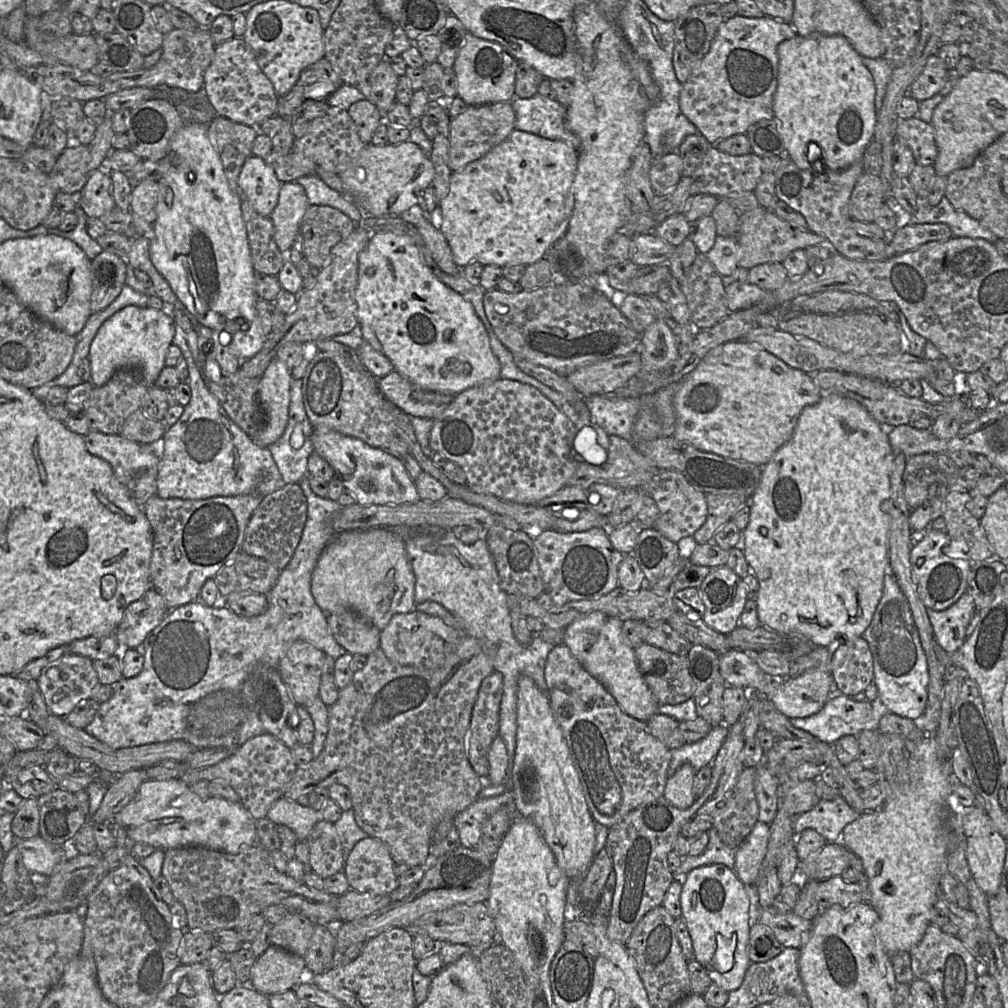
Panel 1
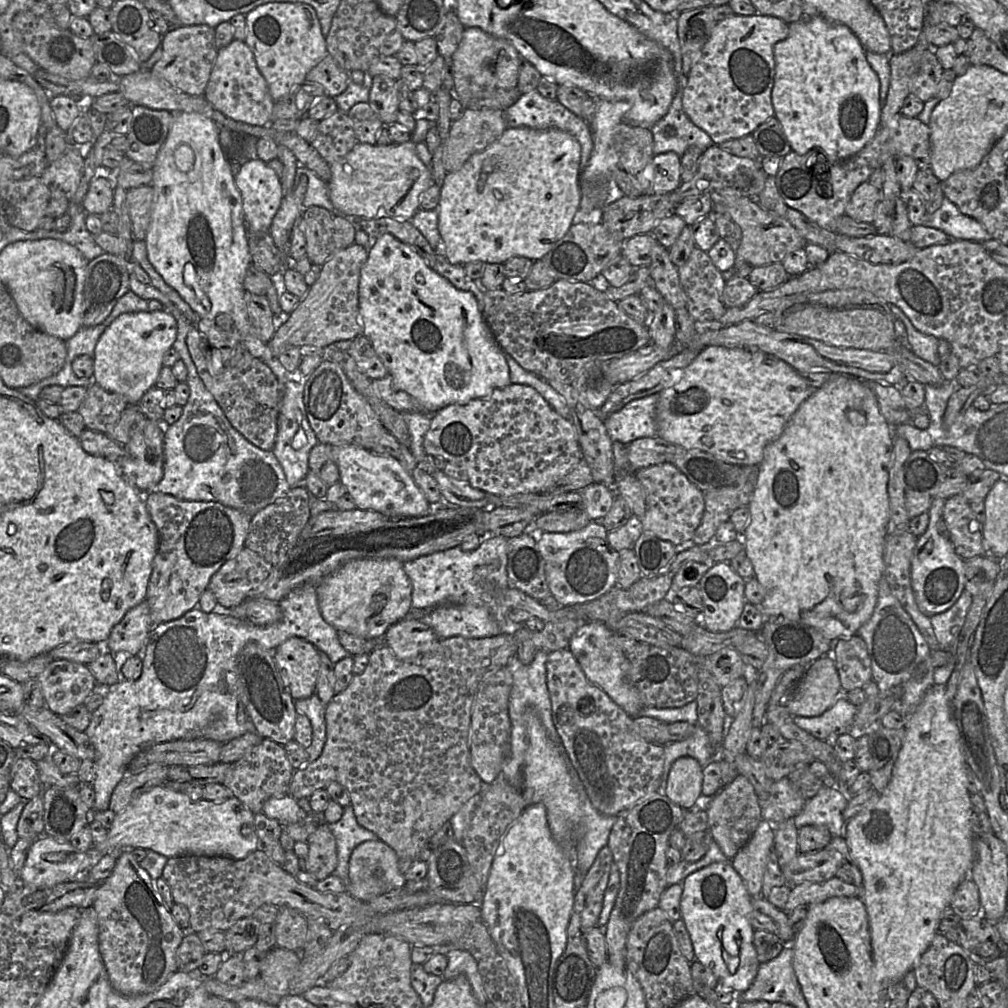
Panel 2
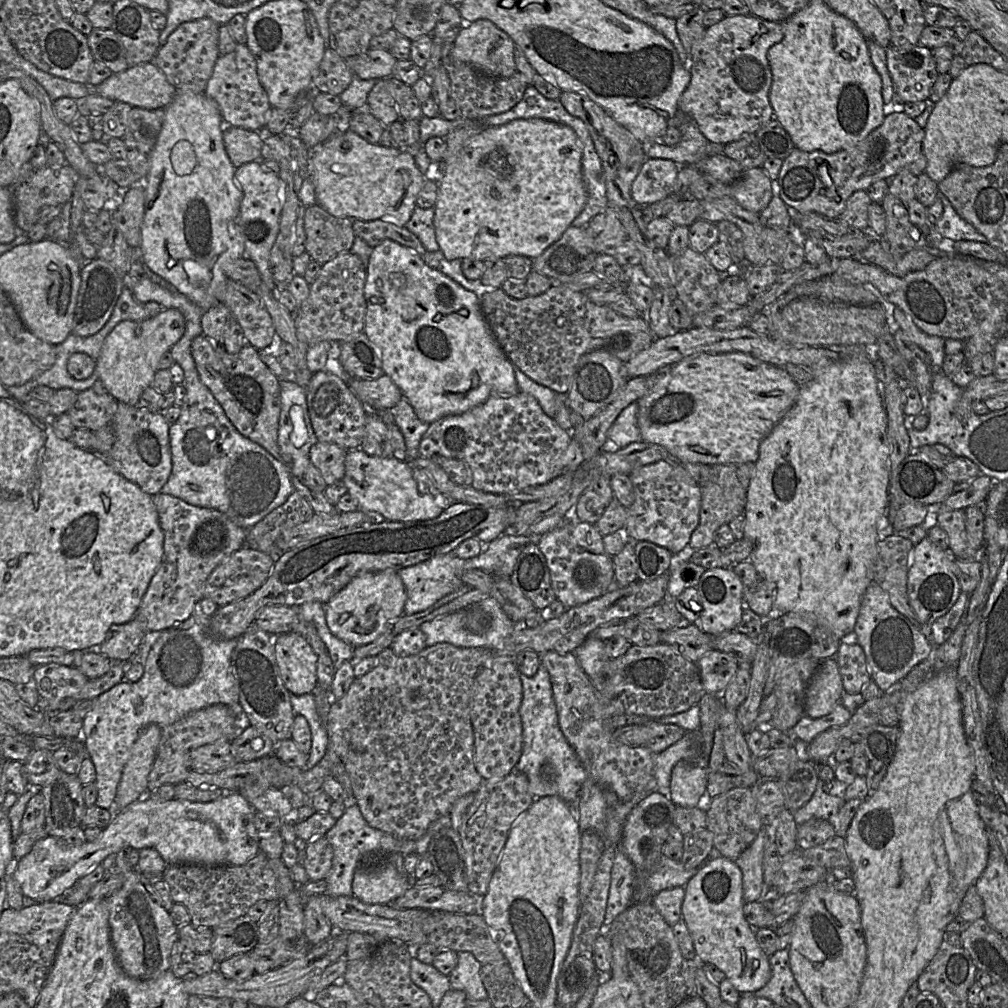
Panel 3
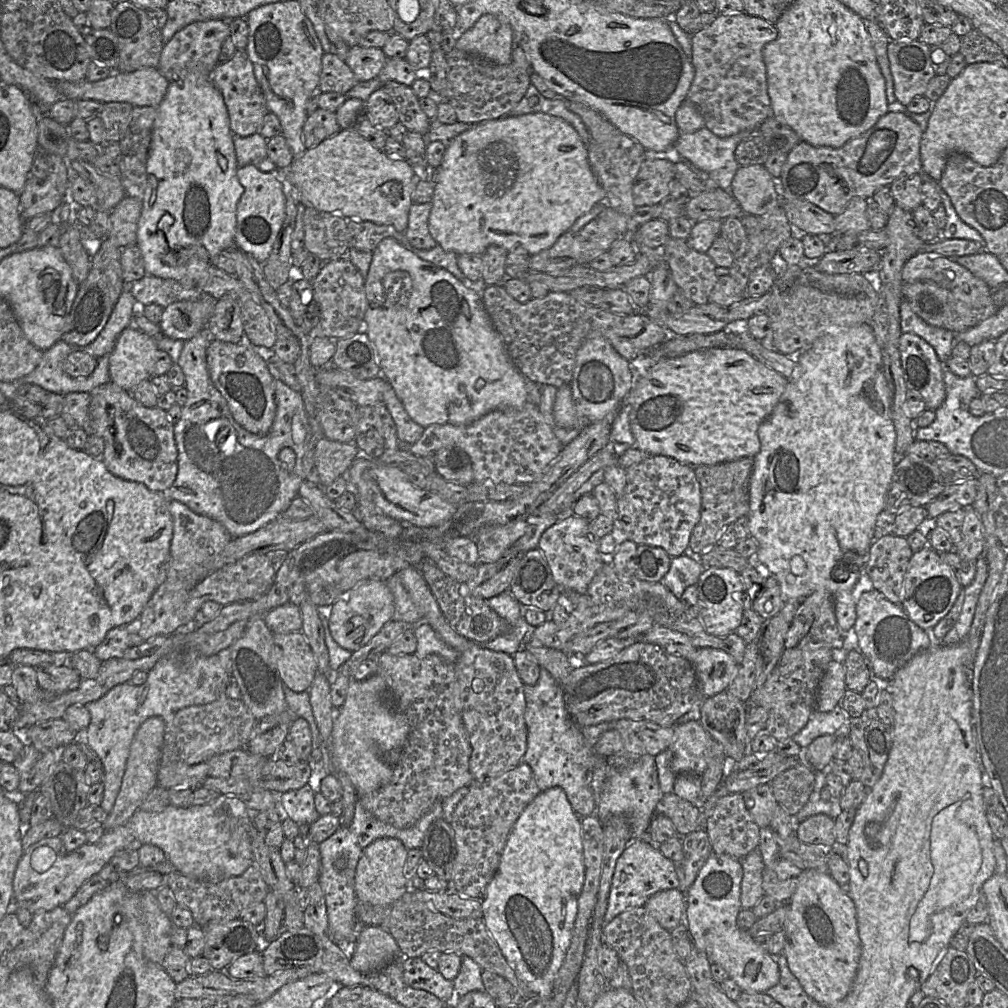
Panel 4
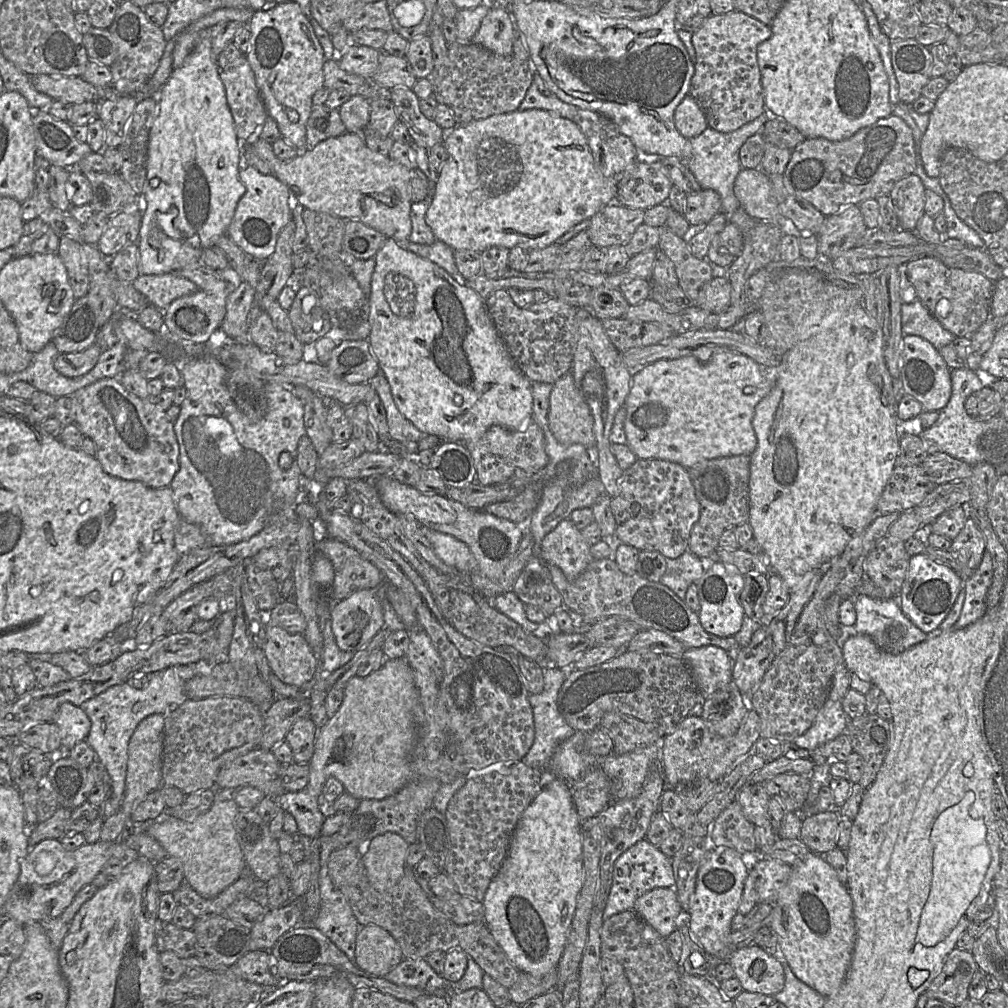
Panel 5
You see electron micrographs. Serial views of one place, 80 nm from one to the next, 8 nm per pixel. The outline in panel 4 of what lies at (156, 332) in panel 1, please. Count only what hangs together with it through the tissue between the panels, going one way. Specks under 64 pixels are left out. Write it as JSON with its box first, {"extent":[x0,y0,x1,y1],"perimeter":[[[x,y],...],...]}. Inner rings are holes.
{"extent":[109,294,217,392],"perimeter":[[[202,294],[195,301],[178,301],[163,309],[160,329],[171,339],[187,341],[200,333],[208,323],[217,299]],[[134,326],[124,329],[116,340],[115,346],[109,354],[110,381],[129,392],[141,381],[153,376],[155,352],[158,350],[155,341]]]}

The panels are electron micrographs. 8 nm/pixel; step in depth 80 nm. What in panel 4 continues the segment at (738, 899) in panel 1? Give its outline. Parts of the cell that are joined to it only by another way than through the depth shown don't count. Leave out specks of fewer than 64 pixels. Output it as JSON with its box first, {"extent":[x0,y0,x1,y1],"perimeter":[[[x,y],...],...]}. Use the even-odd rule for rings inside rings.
{"extent":[686,853,779,993],"perimeter":[[[712,853],[686,893],[686,927],[691,940],[697,948],[705,952],[708,961],[724,968],[729,974],[729,978],[739,986],[742,992],[764,993],[779,982],[779,967],[771,959],[770,954],[755,943],[748,930],[742,930],[737,926],[737,915],[742,909],[740,903],[742,878],[743,869],[740,860],[726,854]]]}

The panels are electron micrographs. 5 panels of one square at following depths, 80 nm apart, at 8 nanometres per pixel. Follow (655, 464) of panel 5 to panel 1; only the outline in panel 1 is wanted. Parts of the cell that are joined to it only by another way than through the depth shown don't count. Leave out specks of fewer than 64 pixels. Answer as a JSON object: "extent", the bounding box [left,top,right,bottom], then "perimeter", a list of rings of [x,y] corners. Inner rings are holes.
{"extent":[644,469,708,543],"perimeter":[[[661,469],[644,486],[644,491],[659,509],[659,516],[653,528],[672,542],[677,543],[683,537],[693,536],[706,521],[708,510],[705,494],[690,484],[678,471]]]}

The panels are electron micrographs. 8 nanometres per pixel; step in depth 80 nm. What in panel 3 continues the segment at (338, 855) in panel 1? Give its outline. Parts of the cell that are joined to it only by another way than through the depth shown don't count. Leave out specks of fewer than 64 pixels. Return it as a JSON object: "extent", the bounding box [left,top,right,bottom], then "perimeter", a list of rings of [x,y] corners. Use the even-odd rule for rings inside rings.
{"extent":[303,836,333,881],"perimeter":[[[325,836],[317,837],[307,843],[306,860],[303,864],[309,881],[326,878],[332,867],[333,848]]]}

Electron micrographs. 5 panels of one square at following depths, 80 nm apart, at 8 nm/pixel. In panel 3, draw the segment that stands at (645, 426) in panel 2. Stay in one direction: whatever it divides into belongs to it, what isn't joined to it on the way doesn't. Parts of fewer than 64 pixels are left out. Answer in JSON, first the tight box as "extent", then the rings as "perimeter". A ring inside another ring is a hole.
{"extent":[609,402,643,449],"perimeter":[[[633,402],[616,419],[609,430],[612,446],[623,449],[632,443],[643,441],[638,425],[638,410],[638,402]]]}

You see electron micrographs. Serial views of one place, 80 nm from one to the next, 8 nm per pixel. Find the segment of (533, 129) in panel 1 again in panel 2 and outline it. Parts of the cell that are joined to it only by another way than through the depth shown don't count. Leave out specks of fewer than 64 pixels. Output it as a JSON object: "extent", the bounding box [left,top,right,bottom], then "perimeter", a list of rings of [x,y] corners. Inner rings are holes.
{"extent":[503,89,593,173],"perimeter":[[[536,89],[522,94],[509,108],[503,111],[507,128],[529,127],[536,130],[556,128],[571,134],[581,147],[580,173],[587,165],[593,149],[593,139],[588,123],[565,108],[557,99],[549,100],[543,97]]]}

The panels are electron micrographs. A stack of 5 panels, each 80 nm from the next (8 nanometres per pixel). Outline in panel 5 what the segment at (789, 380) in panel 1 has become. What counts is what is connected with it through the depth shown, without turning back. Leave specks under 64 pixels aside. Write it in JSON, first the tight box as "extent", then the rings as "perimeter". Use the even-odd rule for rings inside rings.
{"extent":[624,347,774,469],"perimeter":[[[727,347],[716,348],[708,362],[701,362],[694,355],[688,355],[648,364],[633,375],[624,404],[626,444],[638,459],[666,460],[686,469],[715,458],[750,456],[758,445],[752,424],[755,408],[770,393],[774,383],[774,375],[767,373],[765,366]]]}

